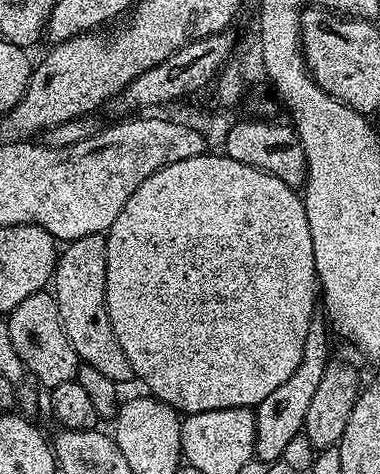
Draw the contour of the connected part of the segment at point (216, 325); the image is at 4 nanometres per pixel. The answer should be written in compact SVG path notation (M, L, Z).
M208 152L201 156L193 156L189 160L177 160L177 164L169 164L161 167L157 172L153 172L153 176L149 176L149 180L141 183L137 192L133 192L133 196L129 196L129 200L125 200L125 208L121 208L121 216L117 216L117 220L113 220L105 237L107 240L105 304L109 312L109 324L113 324L113 336L117 336L117 344L121 344L125 356L129 359L132 375L136 379L140 378L151 389L148 391L159 401L169 404L184 415L213 412L217 408L254 408L261 404L261 400L265 400L265 396L270 396L276 388L281 388L281 384L285 384L285 380L289 380L289 376L293 376L297 364L301 364L301 352L305 350L305 336L309 336L309 324L317 314L317 279L315 277L315 261L313 260L313 240L309 236L309 220L305 216L303 199L296 187L285 184L285 180L277 180L277 176L261 172L249 164L241 164L237 160L228 158L222 152L216 152L216 154Z

